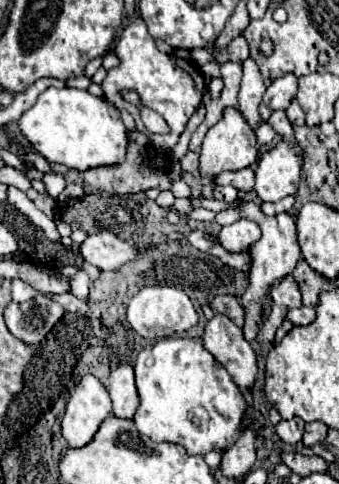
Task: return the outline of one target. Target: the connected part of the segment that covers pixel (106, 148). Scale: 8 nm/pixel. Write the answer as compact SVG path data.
M67 86L47 88L35 106L21 116L19 130L47 162L57 162L81 172L97 166L121 164L129 144L129 132L123 126L121 112L109 100Z

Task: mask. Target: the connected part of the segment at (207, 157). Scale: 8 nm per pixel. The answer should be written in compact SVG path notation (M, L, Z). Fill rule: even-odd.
M225 108L221 120L215 126L211 126L209 132L205 134L201 148L201 164L199 164L201 176L215 178L225 170L243 170L253 162L257 162L257 158L259 158L259 150L257 150L257 138L253 128L237 108Z

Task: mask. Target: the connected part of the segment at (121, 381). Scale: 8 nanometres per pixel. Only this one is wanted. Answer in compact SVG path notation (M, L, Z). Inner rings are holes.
M129 364L115 368L109 376L109 396L113 400L113 414L117 418L133 418L139 406L139 396L135 388L135 374Z

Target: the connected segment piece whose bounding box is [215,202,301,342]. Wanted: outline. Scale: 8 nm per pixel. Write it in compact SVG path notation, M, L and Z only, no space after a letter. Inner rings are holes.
M247 202L241 208L231 208L217 213L217 222L221 226L228 226L233 224L241 218L253 220L259 224L259 228L263 230L263 236L257 244L253 244L253 264L251 264L251 274L249 274L249 290L241 296L241 304L245 308L245 326L243 326L243 334L245 340L255 340L257 330L259 330L259 322L263 318L263 306L265 306L265 296L267 290L273 282L277 282L279 278L283 278L285 274L293 272L297 266L297 258L301 258L301 248L297 246L297 232L295 232L295 218L289 212L281 212L275 216L265 216L261 206L255 202Z

